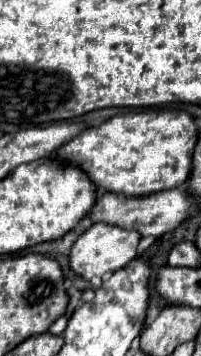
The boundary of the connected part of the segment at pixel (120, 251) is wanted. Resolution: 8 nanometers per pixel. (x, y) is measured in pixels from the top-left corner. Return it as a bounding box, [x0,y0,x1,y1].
[70,225,138,281]

